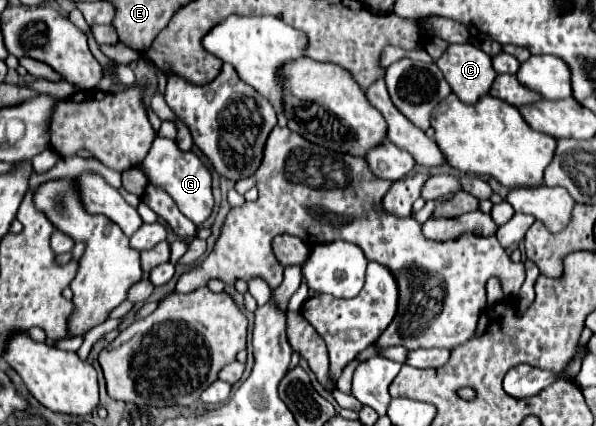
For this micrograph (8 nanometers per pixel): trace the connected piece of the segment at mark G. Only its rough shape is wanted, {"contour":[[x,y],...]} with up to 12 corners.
{"contour":[[157,137],[147,179],[201,225],[213,211],[211,171]]}

